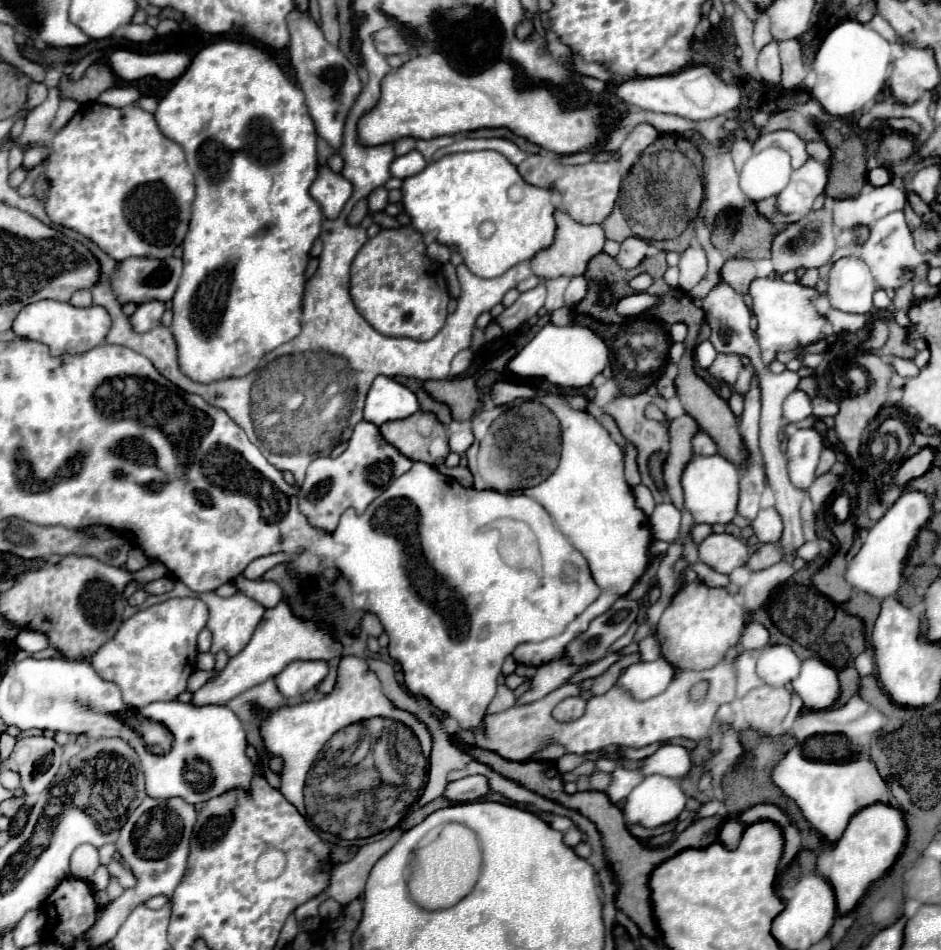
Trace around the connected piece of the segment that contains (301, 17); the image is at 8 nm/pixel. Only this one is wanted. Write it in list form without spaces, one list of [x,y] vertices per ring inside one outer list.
[[[296,7],[294,11],[288,13],[286,21],[290,31],[288,53],[296,71],[296,79],[304,91],[308,113],[316,125],[318,135],[326,139],[332,145],[332,149],[338,149],[342,145],[342,129],[346,113],[362,89],[358,73],[350,63],[350,59],[338,47],[330,45],[324,39],[324,33],[320,31],[318,23],[312,19],[310,11],[300,11]]]

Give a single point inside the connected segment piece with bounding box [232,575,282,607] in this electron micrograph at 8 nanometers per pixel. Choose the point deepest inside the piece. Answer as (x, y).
(269, 594)

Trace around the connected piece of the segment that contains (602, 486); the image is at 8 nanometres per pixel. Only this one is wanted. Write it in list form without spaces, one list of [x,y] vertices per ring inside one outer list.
[[[548,395],[544,405],[560,419],[562,425],[562,453],[558,469],[540,487],[530,487],[528,497],[534,497],[554,519],[558,529],[572,541],[572,545],[586,557],[590,573],[600,587],[600,597],[578,615],[564,633],[548,637],[540,643],[518,645],[512,653],[516,663],[524,665],[544,665],[560,659],[564,647],[582,633],[588,623],[608,611],[612,603],[624,597],[632,585],[642,577],[650,565],[648,547],[652,541],[650,521],[636,507],[632,489],[624,479],[624,455],[614,443],[610,433],[586,411],[576,411],[570,407],[566,397]]]

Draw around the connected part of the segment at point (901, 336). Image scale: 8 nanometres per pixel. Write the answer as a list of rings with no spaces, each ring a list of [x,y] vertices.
[[[888,321],[888,329],[890,329],[888,341],[884,343],[884,347],[875,350],[874,353],[877,355],[896,355],[896,357],[902,357],[902,359],[912,359],[916,355],[916,349],[912,345],[908,347],[906,329],[896,325],[894,321]]]

